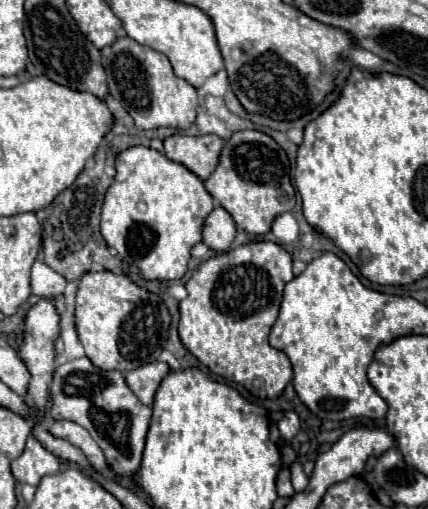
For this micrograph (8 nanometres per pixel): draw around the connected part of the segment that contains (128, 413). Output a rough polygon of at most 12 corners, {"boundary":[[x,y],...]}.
{"boundary":[[87,357],[51,381],[53,419],[83,425],[123,477],[139,471],[151,407]]}

